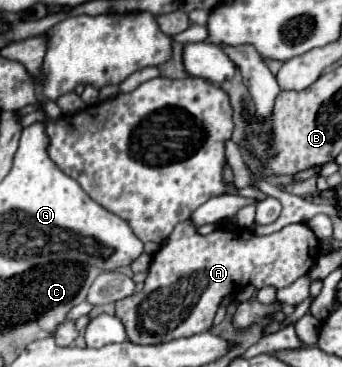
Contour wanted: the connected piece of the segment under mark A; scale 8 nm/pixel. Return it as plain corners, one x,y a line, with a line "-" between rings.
184,221
174,227
172,235
152,255
144,289
116,301
116,317
120,317
120,321
124,323
128,339
138,345
156,345
180,337
190,337
212,327
212,319
224,297
240,293
240,289
246,285
254,285
256,289
262,289
266,285
272,285
276,289
286,287
298,277
306,275
310,271
310,265
316,263
316,257
318,239
308,223
292,223
272,235
260,237
250,229
216,229
210,235
200,235
198,227
192,227
192,223

